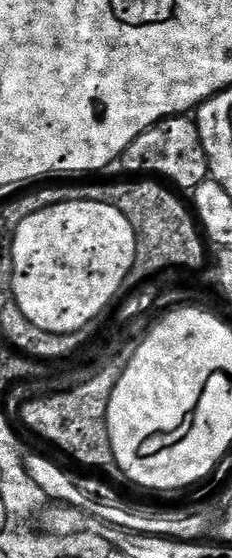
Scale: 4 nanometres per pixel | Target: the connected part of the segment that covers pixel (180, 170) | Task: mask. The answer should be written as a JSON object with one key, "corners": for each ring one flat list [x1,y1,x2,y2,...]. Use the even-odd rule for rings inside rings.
{"corners":[[187,117,162,119,157,125,141,133,141,137,137,137,137,141,133,141,129,149,125,149,121,167,131,171,127,173,150,173,176,188,194,189,204,183,209,178,207,154,199,136,198,126,192,120,190,123,189,120,190,118]]}

